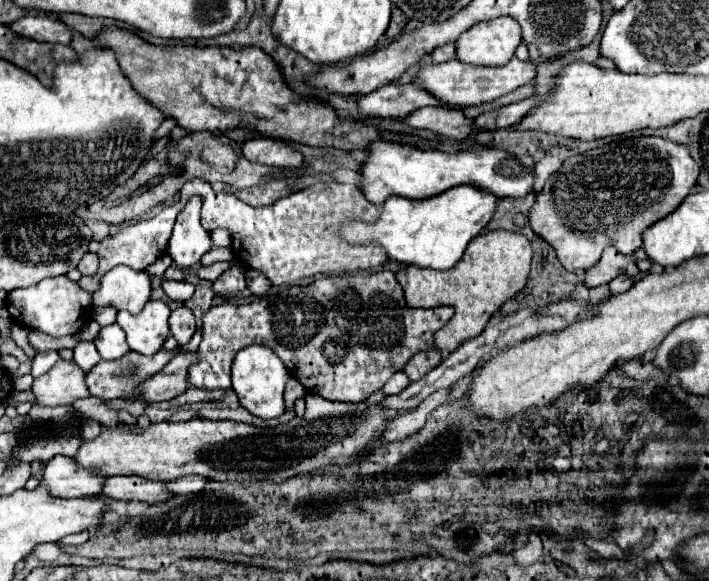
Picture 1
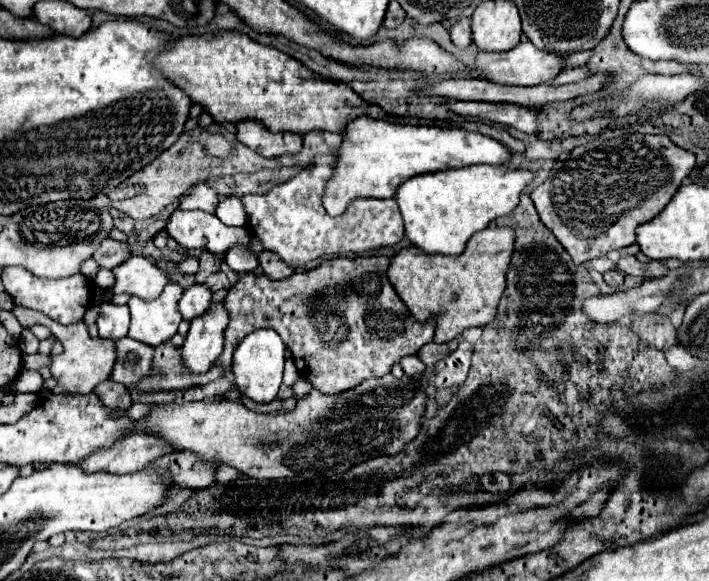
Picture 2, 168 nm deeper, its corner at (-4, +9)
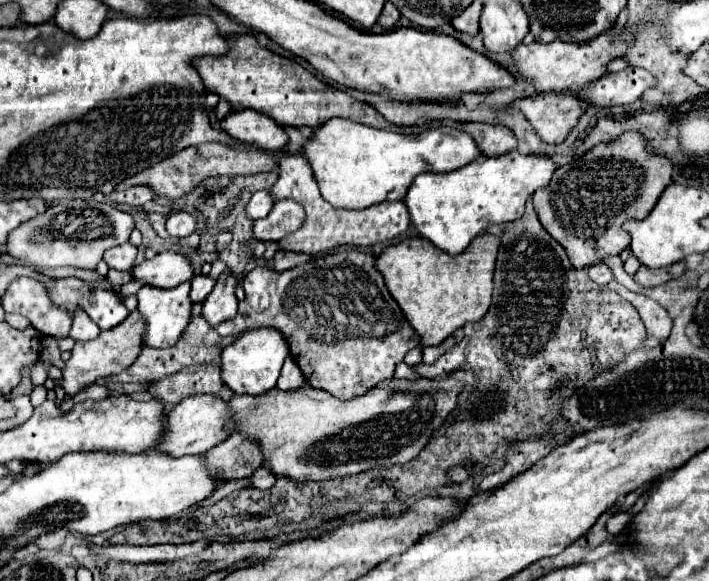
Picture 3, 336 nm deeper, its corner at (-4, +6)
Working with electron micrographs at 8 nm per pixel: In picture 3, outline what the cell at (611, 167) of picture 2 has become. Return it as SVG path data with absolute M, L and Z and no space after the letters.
M626 132L616 142L598 144L572 164L560 166L548 188L534 192L534 208L544 230L566 250L572 266L586 268L630 246L622 222L650 214L670 182L672 164L666 158L648 154L640 134Z

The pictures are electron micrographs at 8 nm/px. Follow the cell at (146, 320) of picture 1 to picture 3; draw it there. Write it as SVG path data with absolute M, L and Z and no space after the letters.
M184 282L176 288L156 288L156 286L142 286L138 292L138 310L148 322L148 332L144 336L144 344L152 348L170 348L174 346L192 318L192 300L190 300L190 282Z

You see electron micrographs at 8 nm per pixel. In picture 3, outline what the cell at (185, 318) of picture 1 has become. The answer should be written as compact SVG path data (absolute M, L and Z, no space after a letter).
M202 274L196 276L196 278L192 280L192 290L190 290L192 302L204 302L206 296L212 292L214 282L216 282L216 280L212 280L210 276L202 276Z

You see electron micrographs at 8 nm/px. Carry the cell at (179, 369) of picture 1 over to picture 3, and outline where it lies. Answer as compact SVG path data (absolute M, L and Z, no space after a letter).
M230 270L226 274L222 272L220 278L216 280L216 286L204 300L204 308L202 308L202 314L208 318L210 326L218 326L220 322L236 316L238 310L238 298L234 296L236 284L238 278Z

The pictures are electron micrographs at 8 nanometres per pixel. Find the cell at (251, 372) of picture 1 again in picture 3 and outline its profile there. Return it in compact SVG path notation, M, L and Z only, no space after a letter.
M258 328L240 334L230 346L222 350L222 380L232 388L234 394L250 394L260 396L276 386L276 380L282 370L282 362L288 356L288 346L284 336L272 328Z

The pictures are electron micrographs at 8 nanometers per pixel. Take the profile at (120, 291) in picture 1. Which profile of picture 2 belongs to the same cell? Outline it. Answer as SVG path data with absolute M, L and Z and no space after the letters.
M132 255L112 271L116 277L114 287L110 289L112 295L126 293L126 295L136 295L144 301L152 301L160 295L160 291L168 283L166 273L158 269L150 259L140 255Z

